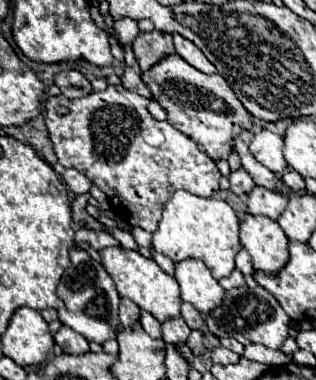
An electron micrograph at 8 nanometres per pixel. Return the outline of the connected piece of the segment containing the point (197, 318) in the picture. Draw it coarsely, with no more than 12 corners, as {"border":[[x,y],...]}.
{"border":[[182,302],[182,318],[192,330],[204,326],[204,316],[188,302]]}

